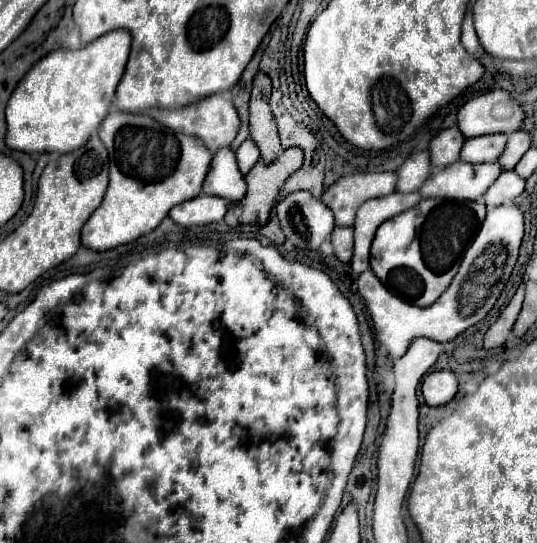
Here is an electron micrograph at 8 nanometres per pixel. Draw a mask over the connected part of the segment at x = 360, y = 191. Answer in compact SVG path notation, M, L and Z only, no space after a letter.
M394 172L346 174L324 190L320 200L334 212L338 226L352 226L356 210L370 198L394 192Z

